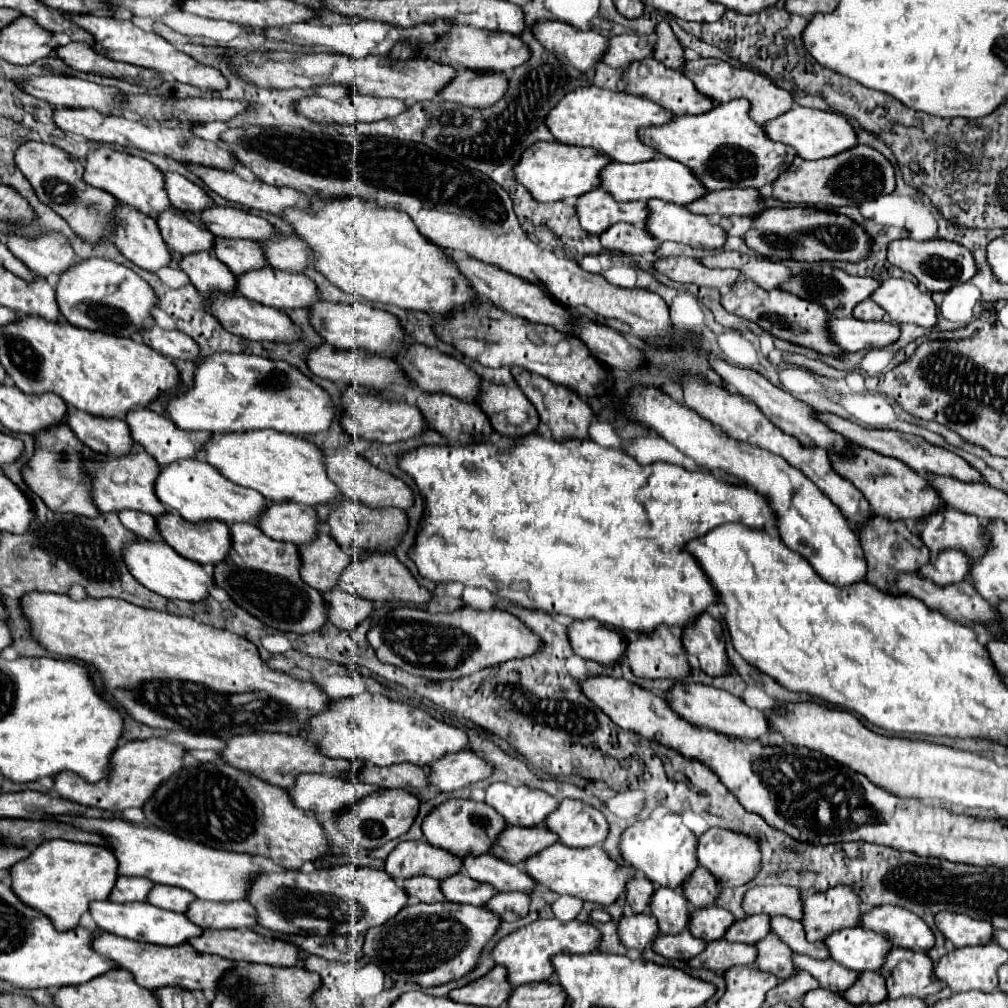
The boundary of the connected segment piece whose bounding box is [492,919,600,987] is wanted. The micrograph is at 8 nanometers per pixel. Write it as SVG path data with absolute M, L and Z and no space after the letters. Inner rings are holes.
M538 919L506 939L502 939L494 951L492 957L498 965L504 965L508 969L508 981L518 987L534 981L548 981L554 975L554 965L550 959L560 953L594 953L600 947L600 931L594 927L592 921L560 921L560 919Z

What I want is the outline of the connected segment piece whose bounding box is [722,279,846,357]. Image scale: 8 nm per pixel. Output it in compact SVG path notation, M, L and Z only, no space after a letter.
M742 279L736 285L732 285L732 289L722 295L722 305L726 311L740 315L748 321L758 323L758 327L762 327L766 333L814 349L822 355L832 355L832 357L842 357L846 351L840 345L834 345L834 341L830 341L830 337L826 337L826 321L832 319L830 313L826 313L822 309L822 305L816 305L812 301L806 299L798 299L792 293L784 293L780 289L774 291L764 291L760 285L754 285L754 281Z

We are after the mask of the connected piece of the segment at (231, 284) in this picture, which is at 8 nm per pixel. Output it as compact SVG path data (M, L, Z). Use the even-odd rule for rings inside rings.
M190 253L190 257L182 257L178 265L202 295L236 291L236 277L212 253Z

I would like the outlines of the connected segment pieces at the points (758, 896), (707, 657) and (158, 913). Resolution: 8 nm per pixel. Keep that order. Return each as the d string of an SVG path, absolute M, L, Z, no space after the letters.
M790 885L754 887L744 895L744 911L748 915L786 915L790 919L802 919L802 891Z
M704 613L698 623L682 629L682 647L688 655L696 655L702 671L712 677L728 673L728 659L724 651L722 625Z
M94 901L90 905L90 913L92 913L96 925L102 931L110 931L110 933L126 937L126 939L154 943L154 945L176 947L176 945L188 943L192 937L200 937L204 933L204 929L198 927L198 925L194 925L186 915L180 915L180 913L174 913L174 911L164 911L164 909L158 909L158 907L150 905L150 903Z

